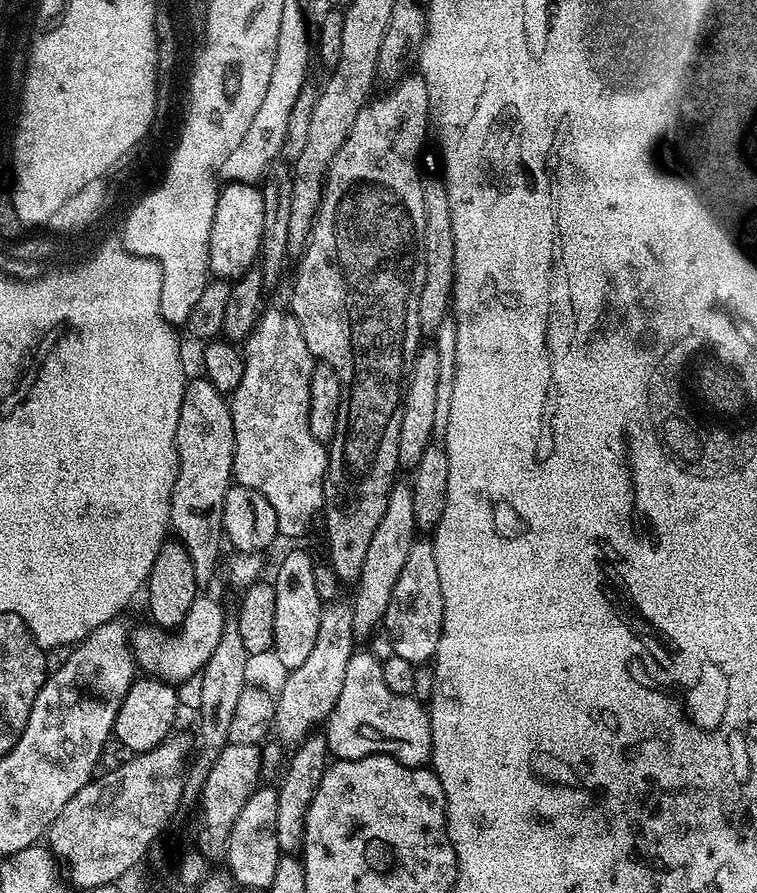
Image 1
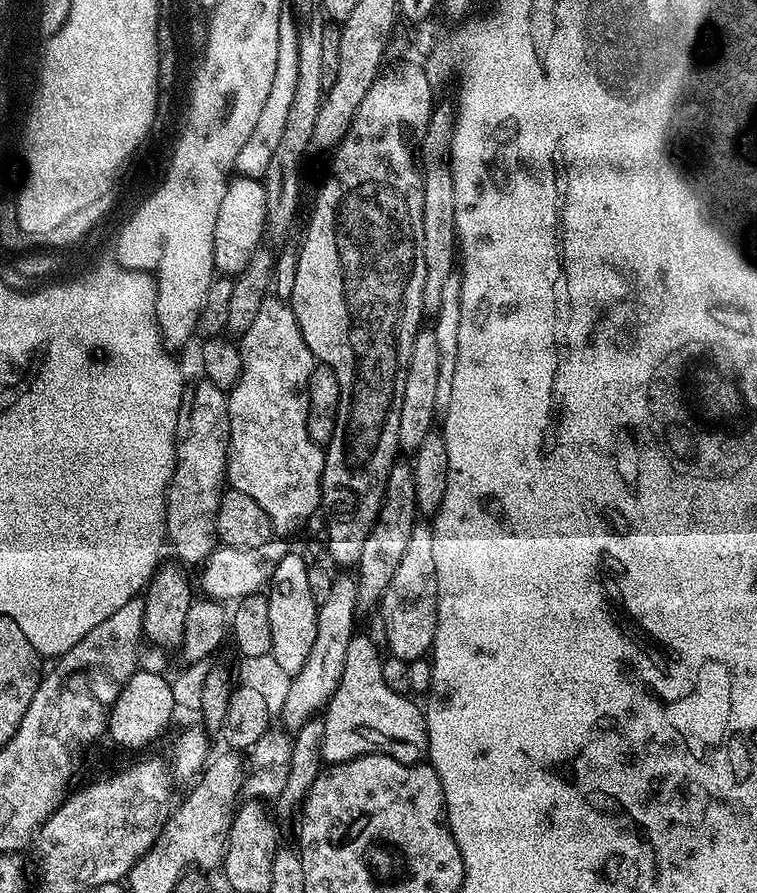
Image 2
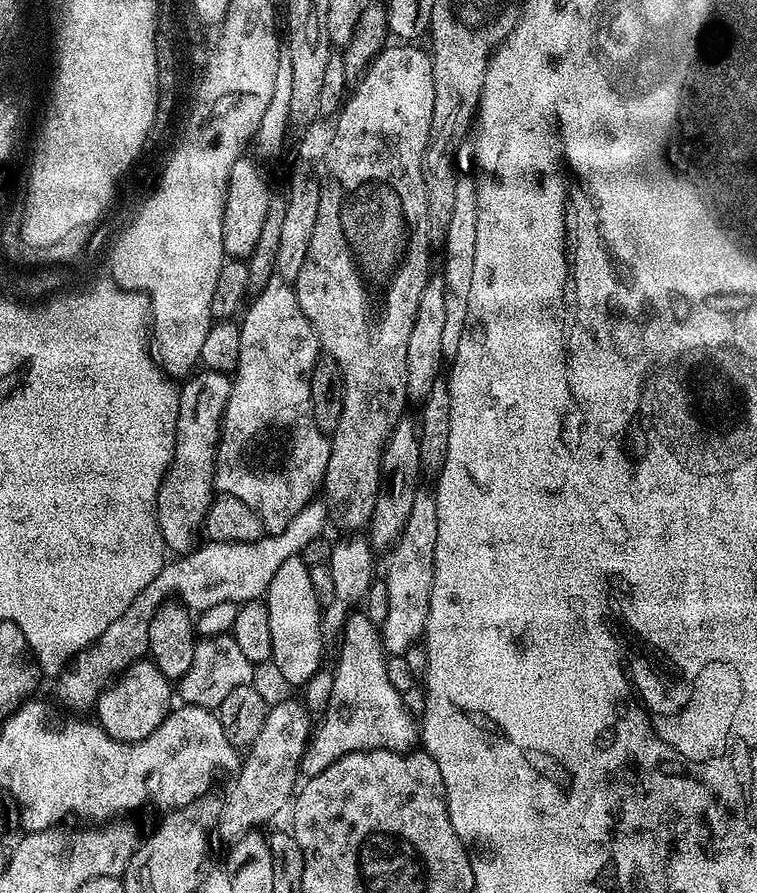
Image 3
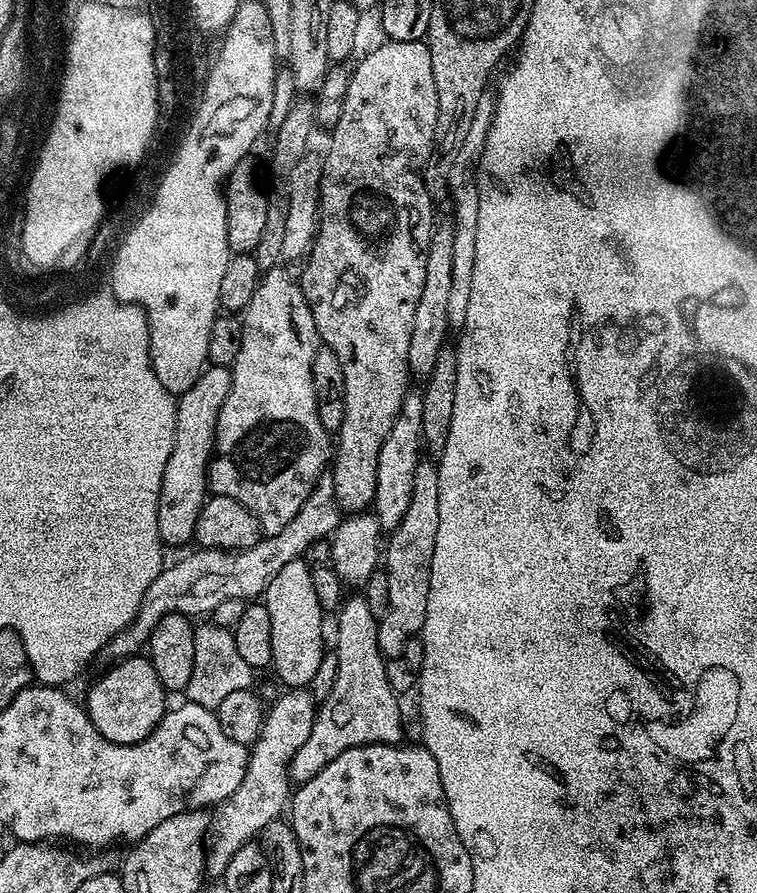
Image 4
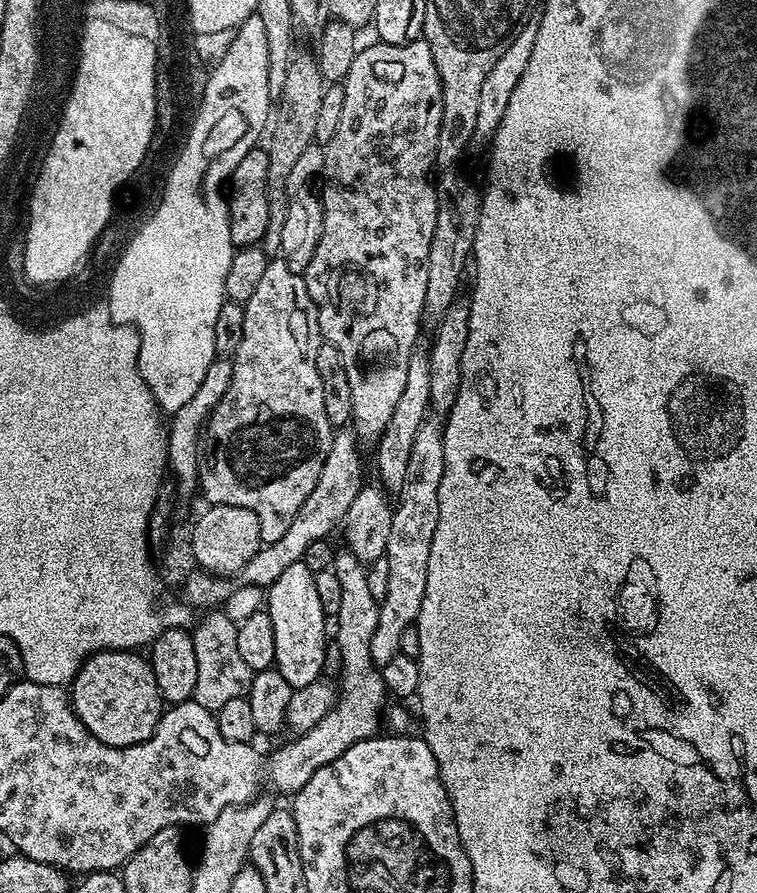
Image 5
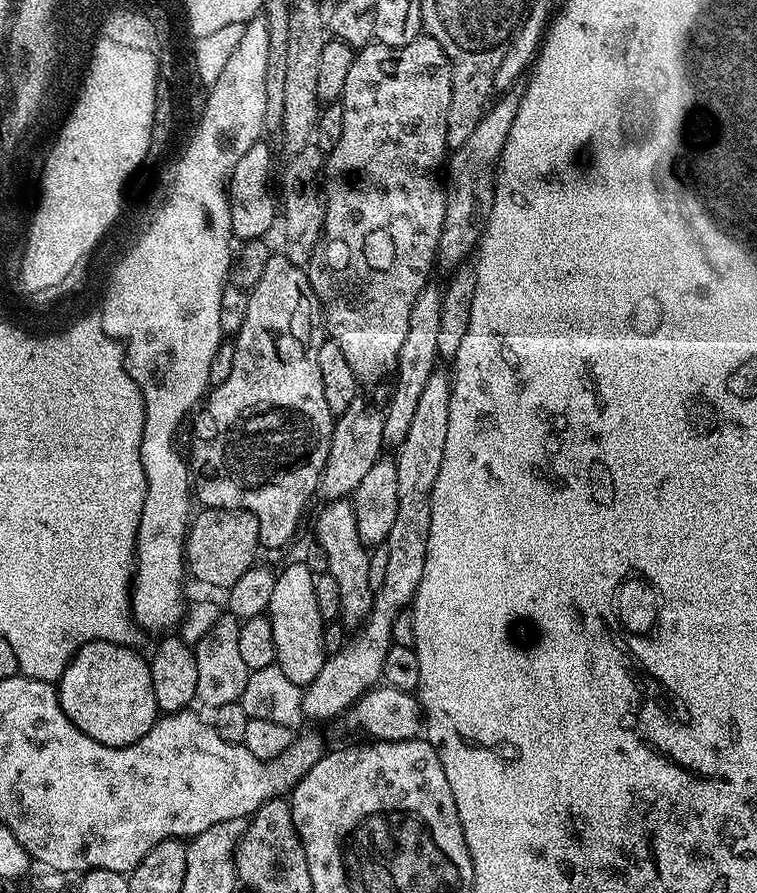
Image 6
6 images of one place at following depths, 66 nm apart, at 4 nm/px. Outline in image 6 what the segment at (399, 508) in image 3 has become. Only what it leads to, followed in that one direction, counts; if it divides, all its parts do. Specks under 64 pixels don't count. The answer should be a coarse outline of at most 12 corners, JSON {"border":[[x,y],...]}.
{"border":[[425,284],[396,355],[385,445],[406,438],[438,368],[442,291]]}

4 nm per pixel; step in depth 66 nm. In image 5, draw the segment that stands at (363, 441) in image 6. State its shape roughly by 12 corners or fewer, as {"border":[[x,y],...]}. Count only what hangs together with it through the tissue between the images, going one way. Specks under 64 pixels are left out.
{"border":[[355,431],[330,454],[290,530],[246,562],[243,583],[267,589],[341,527],[362,487]]}

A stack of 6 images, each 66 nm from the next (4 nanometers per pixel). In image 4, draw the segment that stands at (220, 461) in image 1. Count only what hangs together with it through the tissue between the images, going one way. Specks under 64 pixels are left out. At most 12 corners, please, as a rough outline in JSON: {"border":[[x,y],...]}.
{"border":[[205,367],[176,401],[158,494],[165,545],[192,544],[210,495],[228,368]]}

